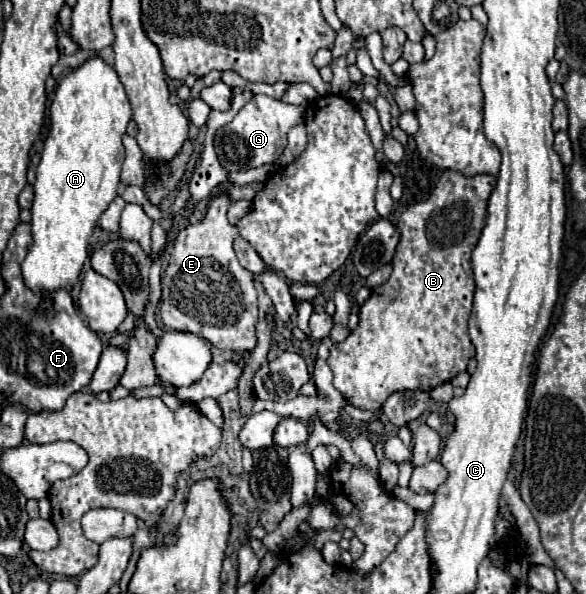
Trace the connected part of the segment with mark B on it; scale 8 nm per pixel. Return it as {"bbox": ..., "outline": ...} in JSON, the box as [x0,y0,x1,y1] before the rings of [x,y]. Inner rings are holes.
{"bbox":[327,170,495,434],"outline":[[[445,170],[443,176],[439,178],[437,186],[433,188],[431,196],[425,200],[425,202],[419,202],[419,204],[413,204],[409,206],[401,218],[399,218],[399,236],[401,236],[401,244],[397,246],[397,256],[393,258],[393,272],[389,276],[389,280],[377,288],[371,290],[371,296],[367,298],[367,302],[361,306],[359,310],[359,324],[355,330],[351,330],[351,334],[343,340],[343,342],[337,342],[331,346],[329,350],[329,358],[327,358],[327,364],[329,368],[333,370],[335,378],[333,378],[333,386],[343,394],[343,398],[361,408],[361,410],[369,410],[375,414],[373,420],[367,420],[367,430],[369,434],[383,434],[385,432],[385,424],[381,422],[383,418],[383,404],[385,400],[393,394],[393,392],[401,392],[401,390],[433,390],[435,386],[443,384],[443,382],[449,382],[451,378],[455,378],[459,372],[465,372],[467,368],[467,362],[469,358],[475,356],[473,352],[473,344],[469,340],[469,332],[467,332],[467,322],[469,322],[469,316],[471,316],[471,306],[473,306],[473,292],[475,292],[475,284],[473,284],[473,268],[471,268],[471,252],[477,244],[477,236],[481,236],[481,228],[485,226],[485,212],[487,212],[487,200],[493,192],[493,184],[495,184],[495,176],[491,174],[477,174],[477,176],[463,176],[461,172],[455,172],[455,170]]]}

